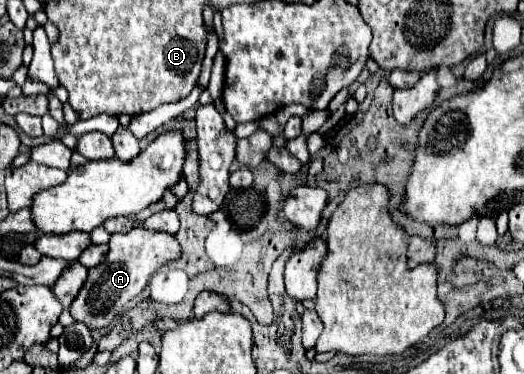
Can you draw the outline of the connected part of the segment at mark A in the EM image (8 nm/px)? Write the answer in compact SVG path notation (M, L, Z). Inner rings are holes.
M131 229L129 233L113 233L109 241L107 261L89 271L85 285L79 295L73 299L69 311L75 321L85 323L89 329L107 327L115 313L125 307L133 297L141 295L149 277L163 265L181 255L181 245L177 239L163 231L147 231L147 229Z

